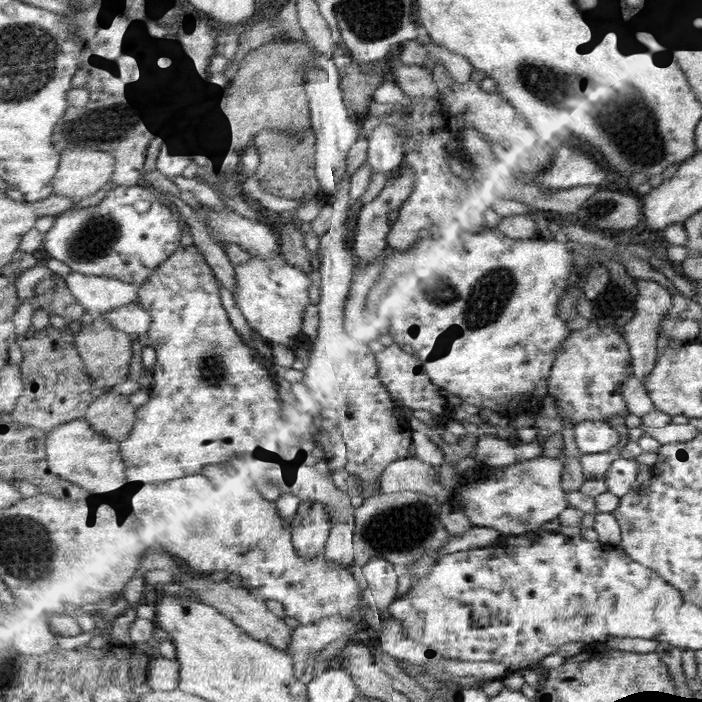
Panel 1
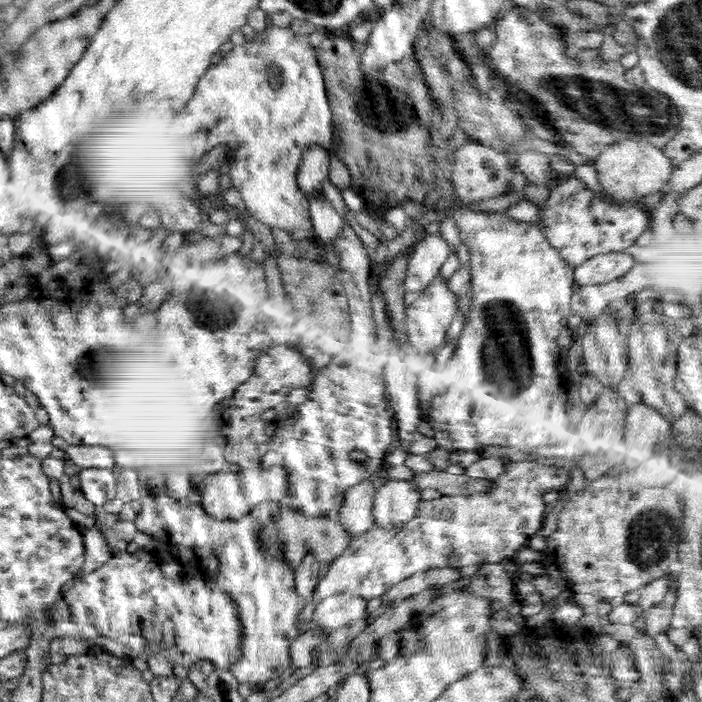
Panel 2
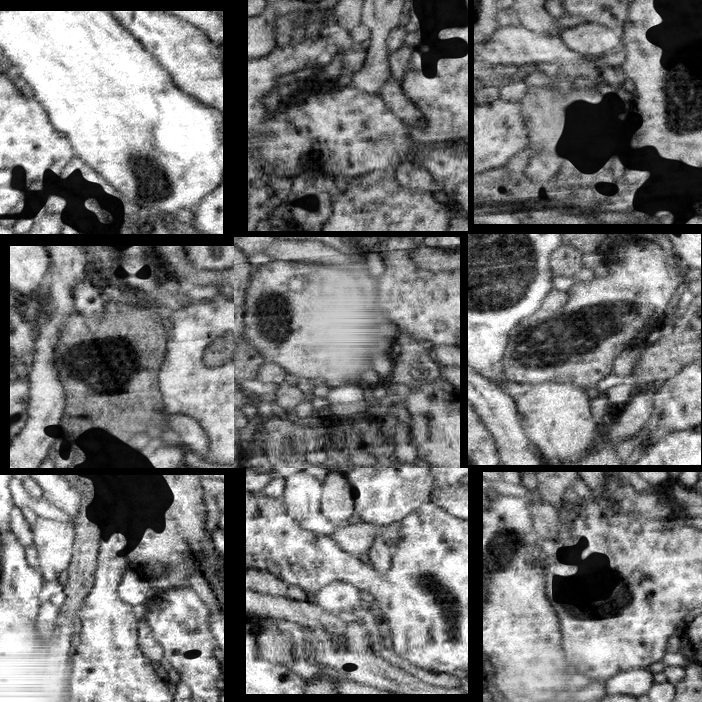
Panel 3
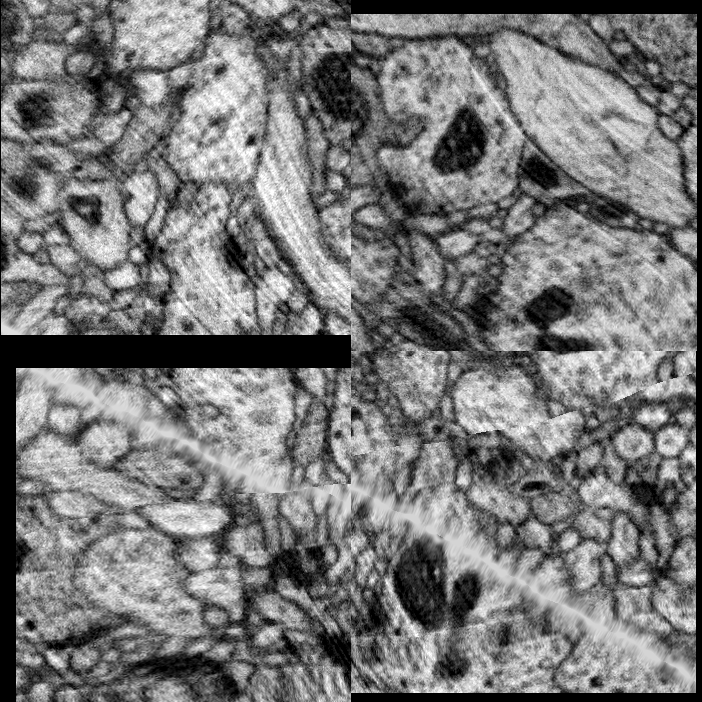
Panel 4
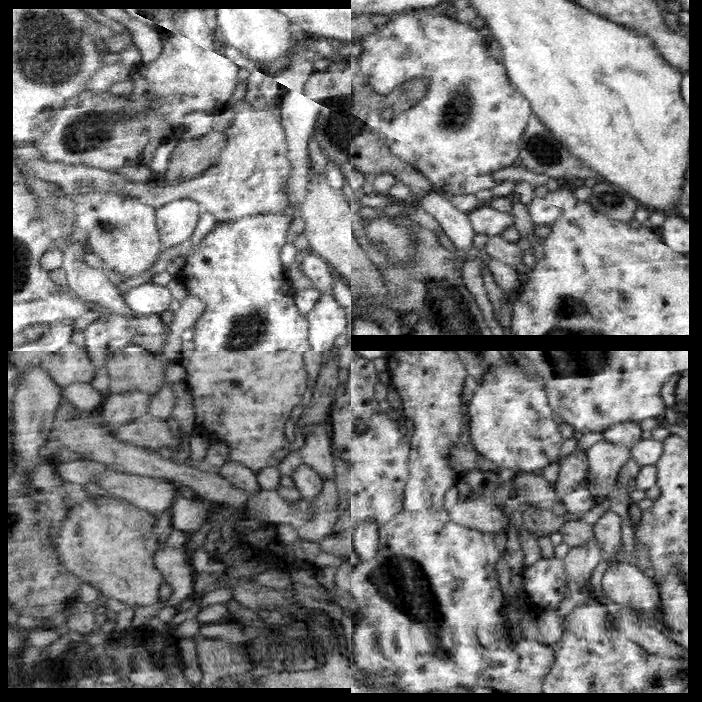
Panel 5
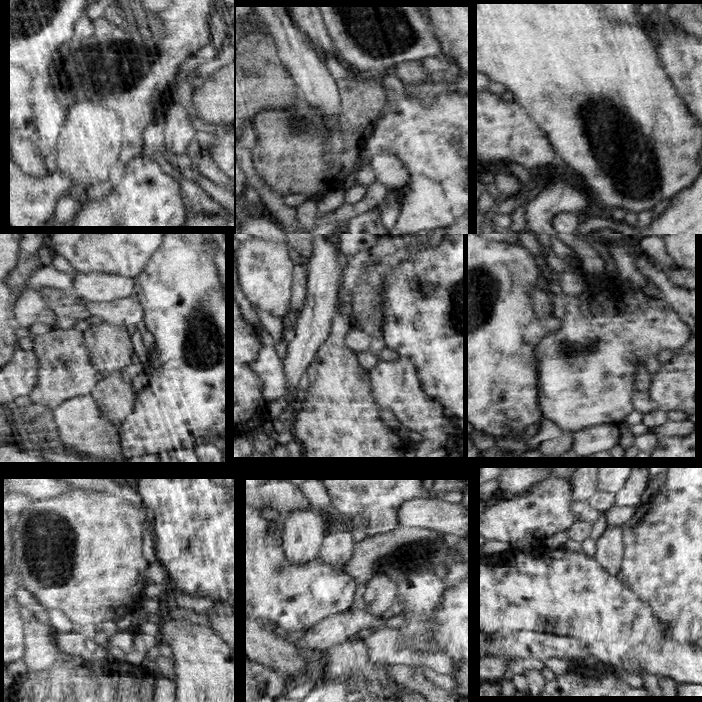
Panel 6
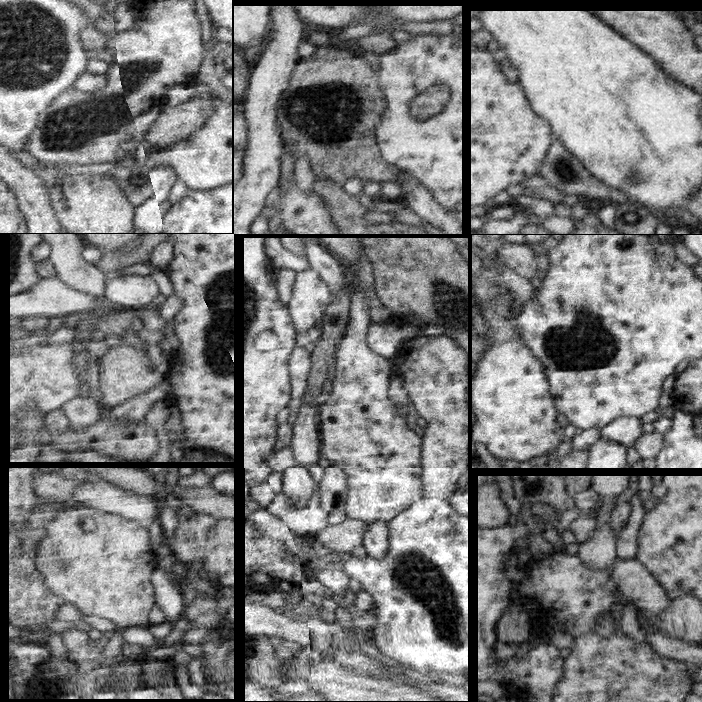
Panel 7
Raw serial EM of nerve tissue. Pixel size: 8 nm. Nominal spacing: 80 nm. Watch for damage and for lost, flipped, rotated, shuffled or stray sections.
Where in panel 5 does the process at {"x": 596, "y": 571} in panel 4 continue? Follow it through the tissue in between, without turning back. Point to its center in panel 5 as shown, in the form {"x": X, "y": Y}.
{"x": 581, "y": 562}

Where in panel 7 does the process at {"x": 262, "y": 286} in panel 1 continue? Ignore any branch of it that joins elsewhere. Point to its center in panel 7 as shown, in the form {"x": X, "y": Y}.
{"x": 312, "y": 298}

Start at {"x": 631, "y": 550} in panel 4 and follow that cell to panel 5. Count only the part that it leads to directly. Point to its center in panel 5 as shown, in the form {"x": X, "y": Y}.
{"x": 608, "y": 529}

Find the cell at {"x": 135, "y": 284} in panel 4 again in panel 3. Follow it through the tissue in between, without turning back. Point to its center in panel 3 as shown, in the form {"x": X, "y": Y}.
{"x": 587, "y": 39}

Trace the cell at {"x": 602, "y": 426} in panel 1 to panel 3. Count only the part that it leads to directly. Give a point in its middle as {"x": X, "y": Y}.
{"x": 636, "y": 682}

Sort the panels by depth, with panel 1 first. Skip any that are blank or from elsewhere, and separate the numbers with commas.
1, 6, 2, 3, 7, 5, 4

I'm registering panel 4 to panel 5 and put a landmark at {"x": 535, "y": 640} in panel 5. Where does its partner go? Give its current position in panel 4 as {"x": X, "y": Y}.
{"x": 548, "y": 637}

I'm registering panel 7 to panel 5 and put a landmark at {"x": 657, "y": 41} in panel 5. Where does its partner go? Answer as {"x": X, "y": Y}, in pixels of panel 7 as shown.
{"x": 680, "y": 60}

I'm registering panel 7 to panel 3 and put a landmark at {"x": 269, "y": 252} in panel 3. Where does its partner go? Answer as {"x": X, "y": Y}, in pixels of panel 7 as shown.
{"x": 55, "y": 492}

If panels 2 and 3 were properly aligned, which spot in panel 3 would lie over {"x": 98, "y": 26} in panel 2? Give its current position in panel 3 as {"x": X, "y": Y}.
{"x": 140, "y": 35}

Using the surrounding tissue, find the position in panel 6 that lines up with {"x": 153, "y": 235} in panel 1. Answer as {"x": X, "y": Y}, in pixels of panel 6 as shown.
{"x": 164, "y": 217}

